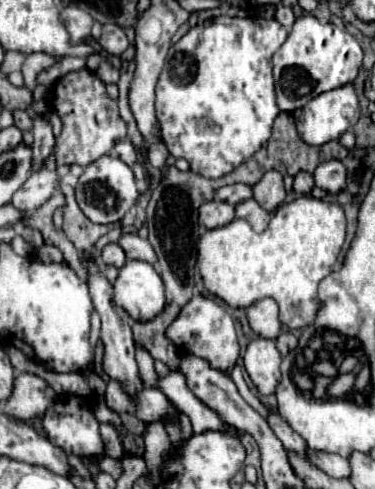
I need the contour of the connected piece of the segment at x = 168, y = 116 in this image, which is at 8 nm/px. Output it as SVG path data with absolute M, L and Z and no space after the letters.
M219 16L197 24L171 46L157 82L157 120L167 150L175 158L185 158L195 174L221 178L249 160L271 136L273 120L279 114L273 92L271 56L281 48L285 38L287 30L277 20Z

